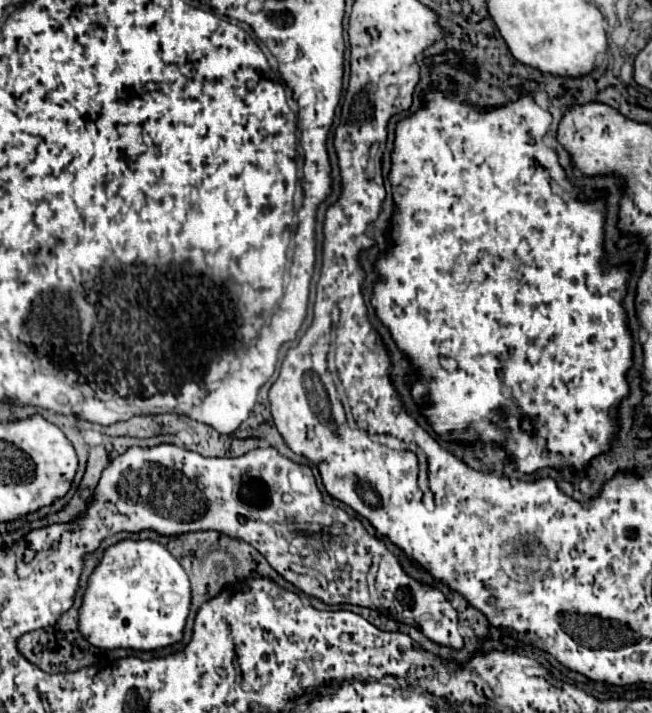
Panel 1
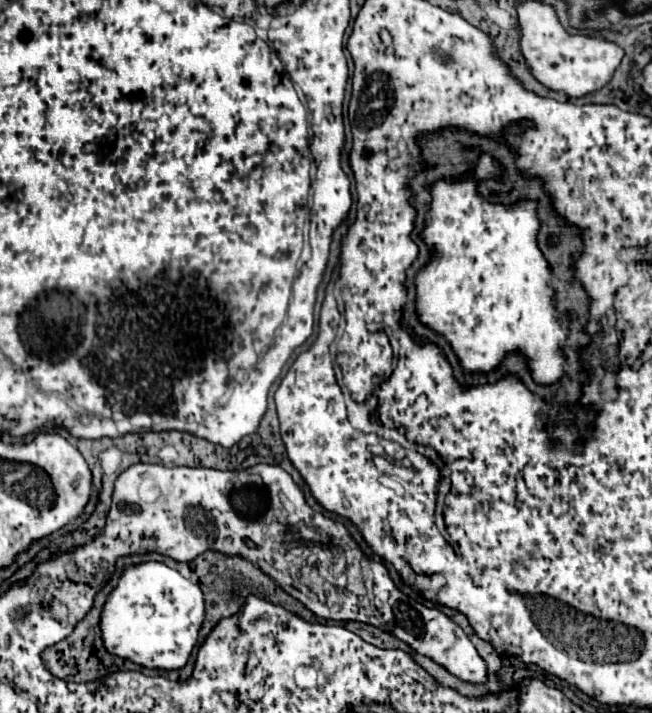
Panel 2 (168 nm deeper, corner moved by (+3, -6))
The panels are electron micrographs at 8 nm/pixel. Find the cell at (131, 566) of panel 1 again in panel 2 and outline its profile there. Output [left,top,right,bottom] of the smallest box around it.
[101,562,205,670]

